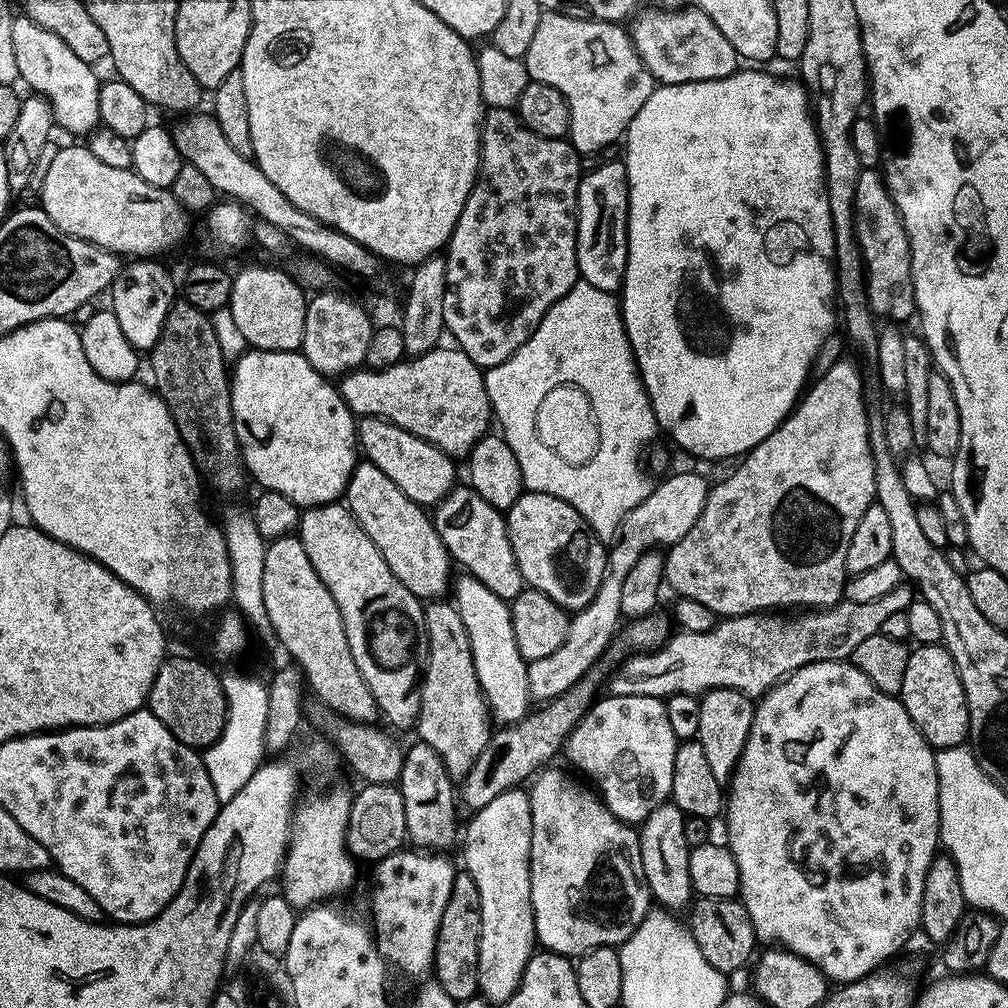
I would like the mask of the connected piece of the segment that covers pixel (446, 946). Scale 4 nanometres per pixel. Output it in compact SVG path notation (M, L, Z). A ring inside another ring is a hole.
M457 871L452 886L450 900L442 910L442 920L438 926L436 939L436 958L434 961L435 983L450 994L457 1002L473 999L479 993L478 986L478 942L482 930L482 914L478 898L478 886L466 871Z

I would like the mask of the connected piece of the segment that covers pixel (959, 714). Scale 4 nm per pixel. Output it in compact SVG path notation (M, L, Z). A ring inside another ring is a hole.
M922 644L908 653L900 701L933 749L958 748L968 740L968 703L956 663L940 644Z

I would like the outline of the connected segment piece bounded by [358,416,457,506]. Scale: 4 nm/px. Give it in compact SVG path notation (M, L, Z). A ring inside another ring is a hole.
M366 416L358 424L358 448L366 455L367 463L378 466L406 498L421 506L435 506L452 491L456 480L457 461L447 456L429 440L418 438L381 416ZM429 504L429 505L428 505Z

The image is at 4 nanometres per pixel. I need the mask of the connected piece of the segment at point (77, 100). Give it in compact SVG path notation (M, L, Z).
M13 15L12 24L11 38L20 71L19 79L28 83L35 95L47 98L55 127L65 128L81 138L95 132L100 124L98 90L102 83L101 77L96 77L97 69L82 62L82 58L78 58L78 54L74 54L62 38L50 34L50 30L42 30L42 26L38 26L38 22L30 22L28 16Z

